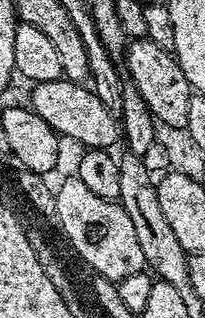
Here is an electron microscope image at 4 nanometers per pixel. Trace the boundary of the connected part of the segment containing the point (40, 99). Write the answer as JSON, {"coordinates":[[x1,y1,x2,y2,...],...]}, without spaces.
{"coordinates":[[61,78,54,82,32,84,30,90,32,111,38,114,38,118,50,122,50,126,60,137,77,139,88,150,112,150,116,143,121,143,121,121,106,110,91,87]]}

